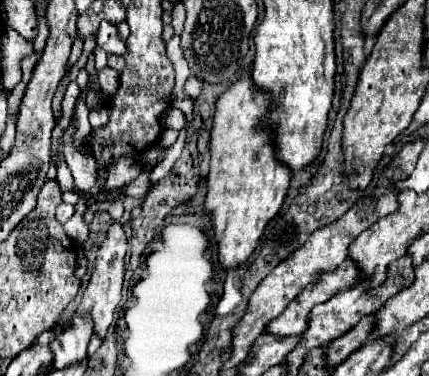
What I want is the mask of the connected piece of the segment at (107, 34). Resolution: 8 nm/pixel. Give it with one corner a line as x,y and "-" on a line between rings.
104,20
100,23
96,43
107,54
127,54
125,40
119,38
117,26
109,21

